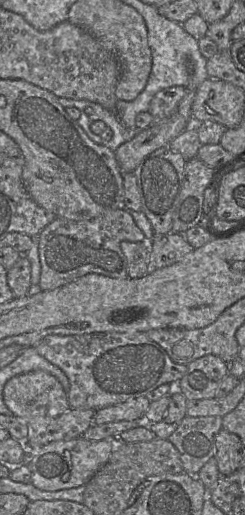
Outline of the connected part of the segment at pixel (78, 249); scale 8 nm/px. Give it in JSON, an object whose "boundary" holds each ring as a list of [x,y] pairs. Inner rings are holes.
{"boundary":[[[122,208],[85,221],[56,218],[33,238],[37,238],[41,265],[39,286],[42,291],[49,291],[89,273],[129,278],[127,260],[120,244],[123,241],[142,242],[145,235],[130,212]]]}

